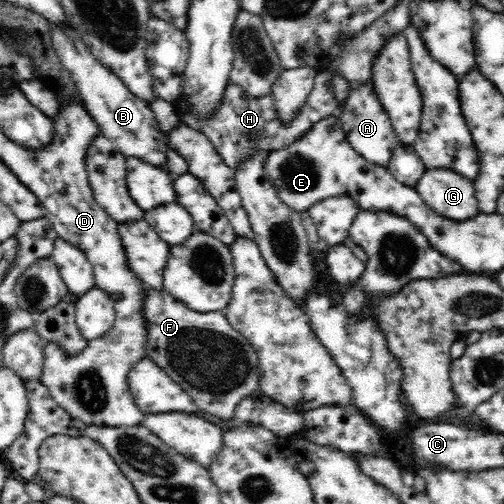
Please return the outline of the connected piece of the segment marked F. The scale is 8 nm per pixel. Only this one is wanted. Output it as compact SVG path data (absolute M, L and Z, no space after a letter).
M148 288L143 290L143 318L146 322L145 357L154 360L163 368L172 380L176 380L186 390L196 406L208 414L228 421L236 416L237 404L242 399L258 393L260 382L259 357L249 340L236 331L226 319L223 312L194 312L191 308L175 300L165 290Z

